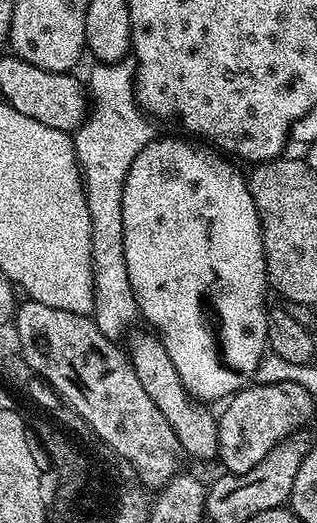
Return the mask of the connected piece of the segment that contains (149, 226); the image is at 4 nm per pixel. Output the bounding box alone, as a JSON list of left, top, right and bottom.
[121,138,269,402]

